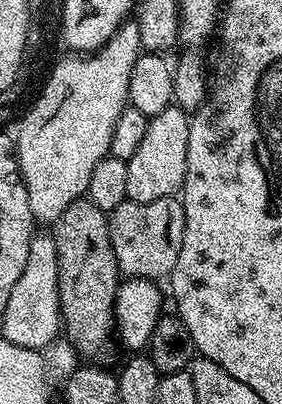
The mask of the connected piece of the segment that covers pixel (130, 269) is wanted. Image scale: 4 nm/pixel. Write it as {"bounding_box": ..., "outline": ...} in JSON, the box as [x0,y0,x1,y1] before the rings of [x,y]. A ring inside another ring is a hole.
{"bounding_box":[109,196,185,279],"outline":[[[175,196],[152,202],[122,202],[117,209],[110,211],[109,232],[115,259],[126,277],[166,279],[173,272],[181,252],[185,232],[183,203]]]}

